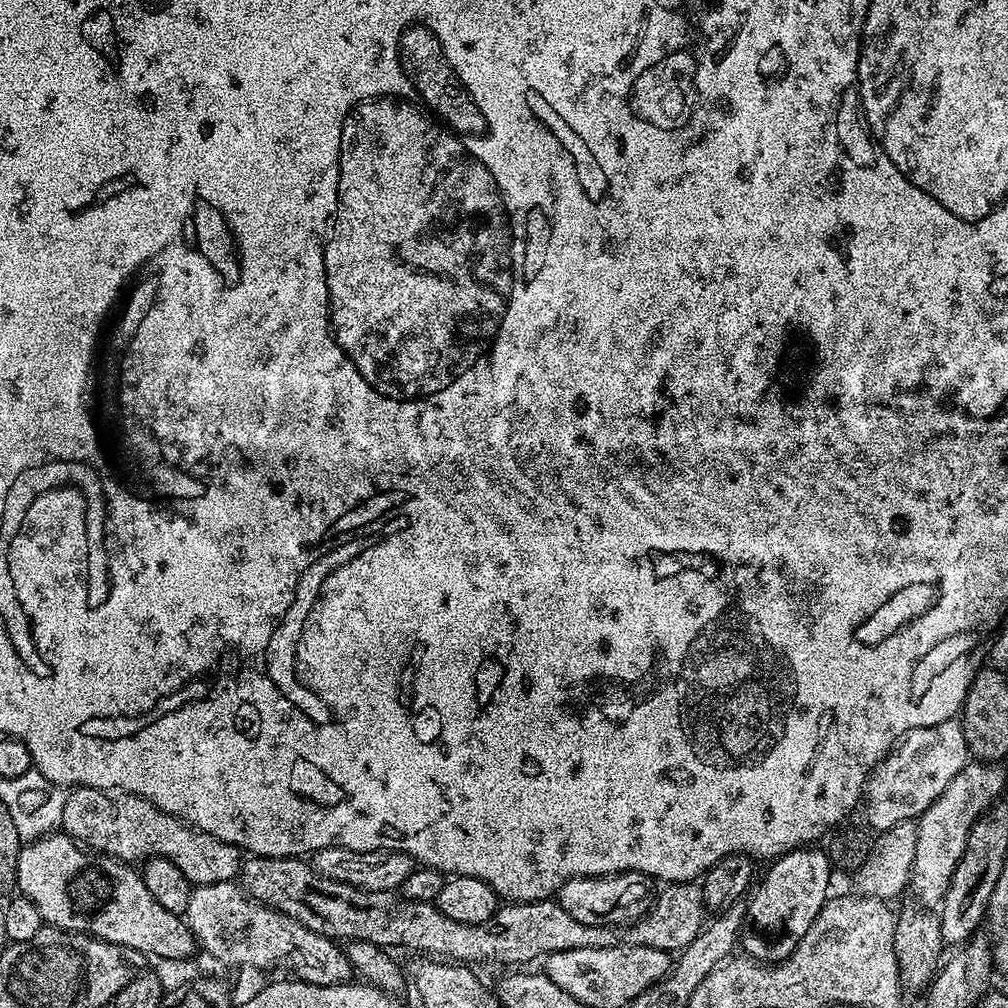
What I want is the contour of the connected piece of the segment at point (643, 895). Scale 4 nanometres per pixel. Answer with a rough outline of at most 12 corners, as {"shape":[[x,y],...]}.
{"shape":[[640,872],[575,876],[558,903],[586,926],[627,926],[650,907]]}

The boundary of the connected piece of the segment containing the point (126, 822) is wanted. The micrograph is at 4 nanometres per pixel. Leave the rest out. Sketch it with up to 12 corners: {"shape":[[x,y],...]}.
{"shape":[[71,789],[62,828],[116,860],[172,860],[193,886],[240,875],[241,849],[146,798]]}

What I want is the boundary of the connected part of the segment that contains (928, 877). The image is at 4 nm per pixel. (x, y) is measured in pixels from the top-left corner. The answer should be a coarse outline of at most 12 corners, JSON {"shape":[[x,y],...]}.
{"shape":[[969,762],[916,820],[910,892],[943,901],[974,822],[1001,799],[996,762]]}

